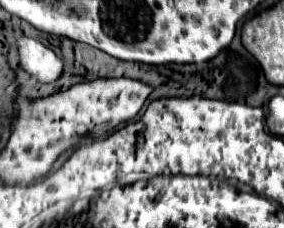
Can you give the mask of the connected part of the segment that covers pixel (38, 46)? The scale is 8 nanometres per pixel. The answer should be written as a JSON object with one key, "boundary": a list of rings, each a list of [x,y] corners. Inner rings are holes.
{"boundary":[[[21,35],[17,39],[19,47],[19,67],[37,77],[39,83],[55,83],[63,75],[63,59],[39,39]]]}

